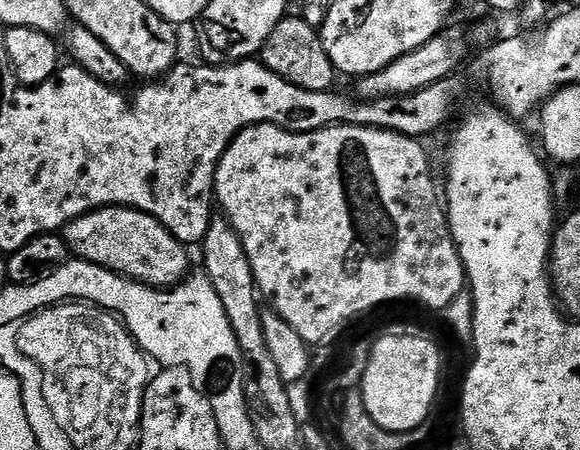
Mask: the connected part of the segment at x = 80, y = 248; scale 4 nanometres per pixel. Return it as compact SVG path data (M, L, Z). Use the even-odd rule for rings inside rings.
M106 205L80 215L67 223L64 236L75 258L91 261L143 285L173 287L191 272L187 246L174 238L151 213L127 209L125 205Z

